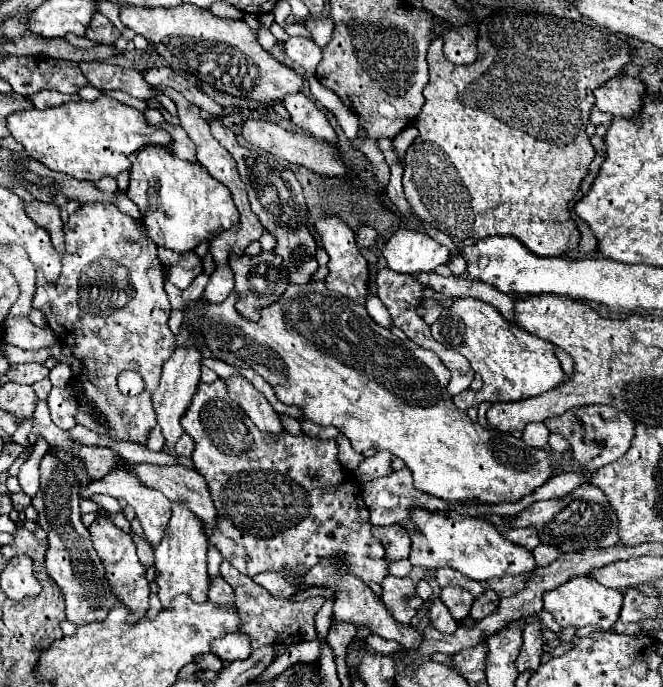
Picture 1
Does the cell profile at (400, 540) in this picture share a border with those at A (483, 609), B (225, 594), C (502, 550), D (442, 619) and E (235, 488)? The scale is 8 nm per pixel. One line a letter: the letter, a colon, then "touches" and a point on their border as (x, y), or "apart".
A: apart
B: apart
C: touches (410, 541)
D: apart
E: touches (380, 543)

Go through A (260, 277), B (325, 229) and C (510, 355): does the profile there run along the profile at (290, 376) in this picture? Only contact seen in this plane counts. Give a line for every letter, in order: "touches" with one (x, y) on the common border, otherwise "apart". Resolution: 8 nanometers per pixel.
A: touches (259, 309)
B: touches (342, 294)
C: touches (457, 405)

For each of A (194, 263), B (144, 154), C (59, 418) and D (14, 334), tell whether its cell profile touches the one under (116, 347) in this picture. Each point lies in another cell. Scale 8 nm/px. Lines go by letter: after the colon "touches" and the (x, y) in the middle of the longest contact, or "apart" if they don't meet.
A: touches (159, 255)
B: touches (147, 234)
C: touches (76, 414)
D: touches (55, 332)

